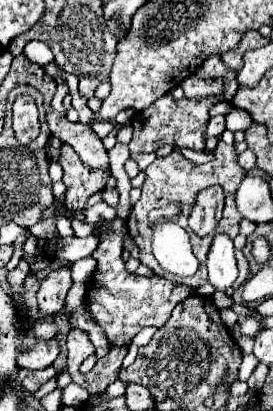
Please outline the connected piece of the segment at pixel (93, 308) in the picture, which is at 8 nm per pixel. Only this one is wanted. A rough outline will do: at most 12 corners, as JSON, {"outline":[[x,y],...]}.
{"outline":[[101,235],[87,291],[111,347],[163,327],[197,289],[125,271],[125,235]]}

